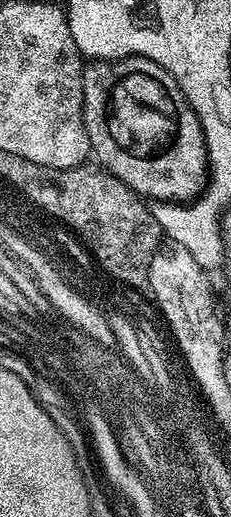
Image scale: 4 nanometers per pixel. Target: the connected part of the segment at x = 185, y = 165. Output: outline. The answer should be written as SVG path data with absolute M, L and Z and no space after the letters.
M124 58L116 60L116 70L114 70L114 60L98 60L93 64L87 65L82 71L82 119L86 125L86 130L98 130L98 138L102 142L90 142L90 149L93 157L99 158L101 165L105 167L109 173L113 174L115 178L118 178L124 183L124 185L130 187L135 194L139 196L145 196L147 199L154 198L158 202L172 202L175 200L190 200L196 195L199 195L204 188L204 181L207 179L208 163L206 160L206 141L204 140L204 134L202 132L202 126L192 126L194 130L186 130L182 132L182 138L178 142L178 146L174 148L172 156L168 154L166 156L166 164L160 164L156 170L152 166L146 166L146 168L132 168L132 166L144 166L140 162L132 164L124 164L124 158L116 158L112 156L112 144L106 136L106 130L104 130L104 122L102 122L102 100L104 100L104 94L106 94L106 84L108 82L100 82L100 70L96 68L110 68L110 84L112 84L112 74L122 76L124 68L118 72L118 62L124 66Z

